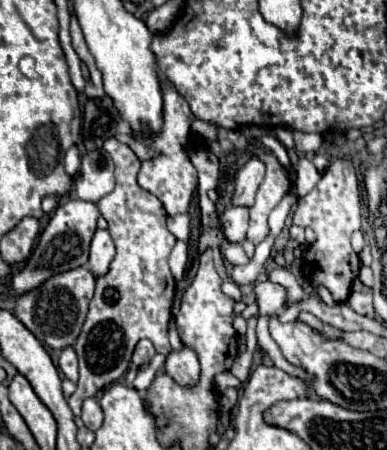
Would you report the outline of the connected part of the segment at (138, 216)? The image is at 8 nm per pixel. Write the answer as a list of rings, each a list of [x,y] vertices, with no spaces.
[[[114,137],[104,143],[104,149],[116,167],[116,187],[98,201],[98,209],[108,221],[116,255],[108,273],[96,277],[96,291],[90,301],[90,311],[74,343],[80,361],[80,379],[74,393],[78,399],[70,403],[76,405],[88,397],[94,397],[100,389],[128,371],[132,351],[140,339],[150,339],[158,353],[170,353],[168,321],[172,315],[170,309],[176,281],[168,267],[168,255],[176,243],[176,237],[166,229],[166,211],[162,201],[158,201],[152,193],[146,193],[136,181],[140,169],[136,153]]]

